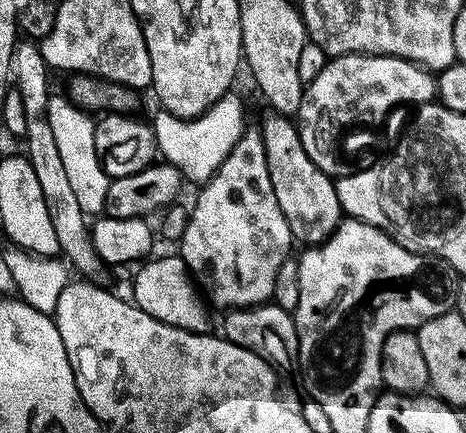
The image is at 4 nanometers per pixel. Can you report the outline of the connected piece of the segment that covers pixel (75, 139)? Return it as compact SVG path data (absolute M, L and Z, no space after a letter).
M49 96L48 118L50 119L50 127L54 130L54 139L58 143L59 153L62 155L62 164L66 166L66 176L70 178L70 188L74 191L78 204L86 215L93 215L92 213L100 215L104 213L104 204L106 203L106 193L110 178L106 171L103 170L102 163L99 161L98 153L94 147L96 121L93 118L88 118L87 115L89 114L80 105L76 104L70 96Z

